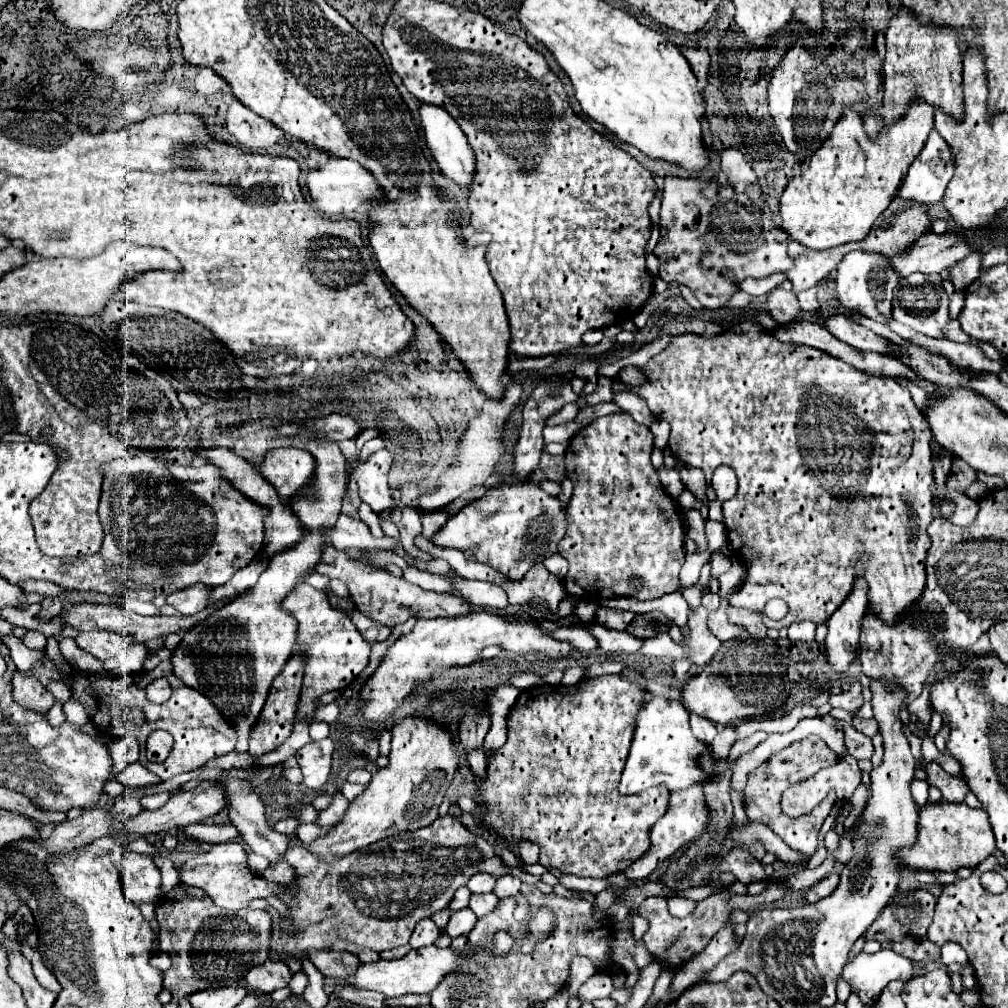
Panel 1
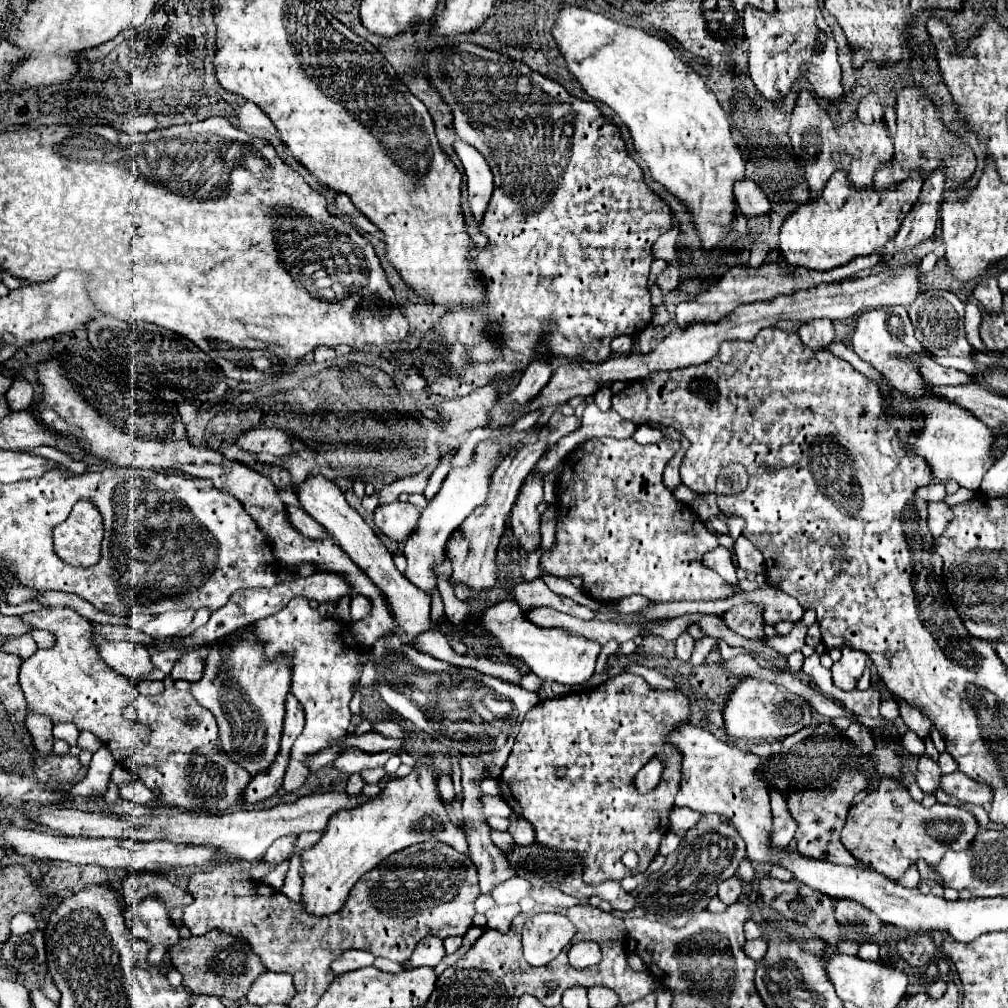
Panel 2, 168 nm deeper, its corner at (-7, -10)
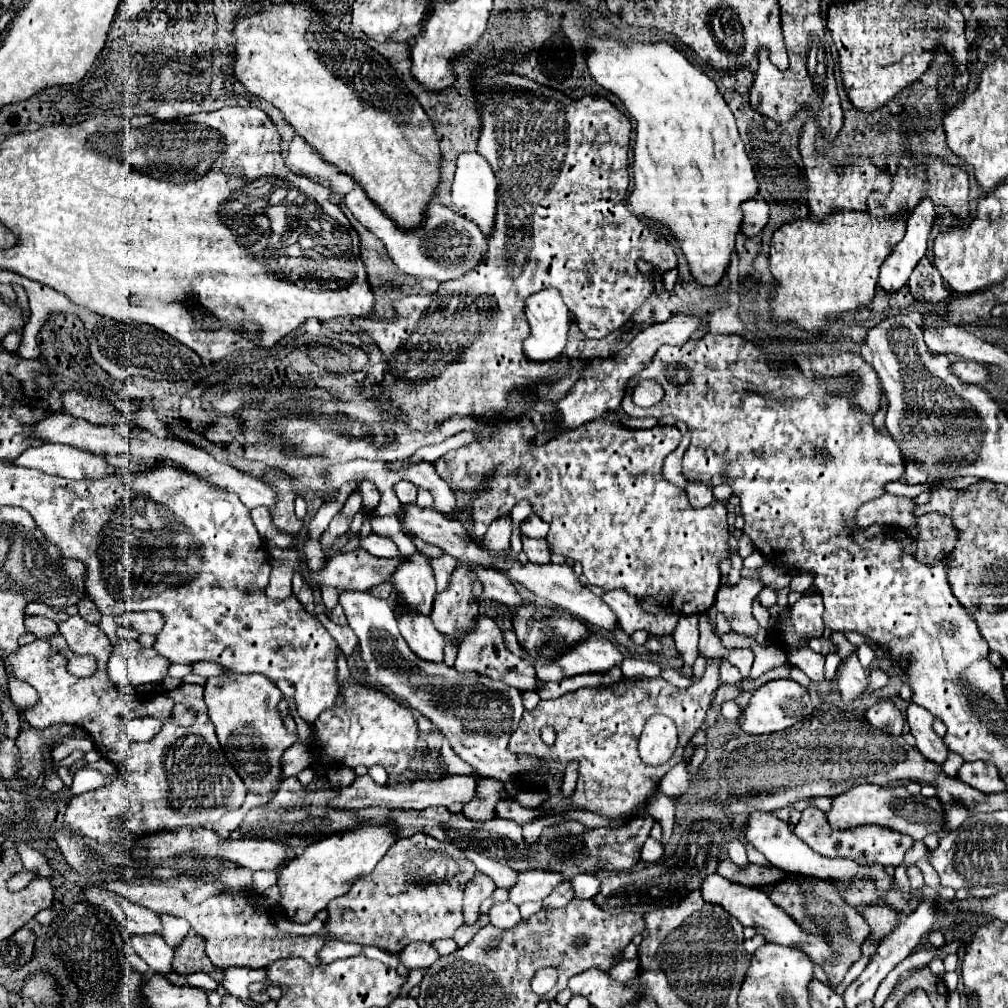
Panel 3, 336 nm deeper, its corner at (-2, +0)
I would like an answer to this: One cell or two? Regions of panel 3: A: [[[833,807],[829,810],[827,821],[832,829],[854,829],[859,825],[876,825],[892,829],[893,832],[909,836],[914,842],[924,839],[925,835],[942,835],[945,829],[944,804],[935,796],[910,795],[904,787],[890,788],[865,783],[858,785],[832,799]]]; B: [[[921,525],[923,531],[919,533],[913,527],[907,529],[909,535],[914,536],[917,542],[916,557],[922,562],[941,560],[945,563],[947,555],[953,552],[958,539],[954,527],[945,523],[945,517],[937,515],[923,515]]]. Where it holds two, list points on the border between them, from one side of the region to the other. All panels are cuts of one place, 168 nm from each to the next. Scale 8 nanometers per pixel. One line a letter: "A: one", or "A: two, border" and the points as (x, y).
A: one
B: one

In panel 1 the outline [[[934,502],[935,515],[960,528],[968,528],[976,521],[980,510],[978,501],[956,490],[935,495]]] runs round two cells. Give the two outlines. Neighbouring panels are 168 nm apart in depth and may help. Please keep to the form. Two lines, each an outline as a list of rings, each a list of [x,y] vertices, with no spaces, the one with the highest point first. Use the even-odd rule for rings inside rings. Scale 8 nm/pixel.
[[[949,491],[934,496],[934,502],[942,498],[948,498],[954,501],[956,508],[951,516],[950,523],[959,526],[960,528],[968,528],[973,521],[976,521],[977,514],[979,513],[979,502],[970,499],[965,493],[959,491]]]
[[[942,498],[935,503],[935,515],[949,521],[955,508],[956,505],[954,501],[948,498]]]

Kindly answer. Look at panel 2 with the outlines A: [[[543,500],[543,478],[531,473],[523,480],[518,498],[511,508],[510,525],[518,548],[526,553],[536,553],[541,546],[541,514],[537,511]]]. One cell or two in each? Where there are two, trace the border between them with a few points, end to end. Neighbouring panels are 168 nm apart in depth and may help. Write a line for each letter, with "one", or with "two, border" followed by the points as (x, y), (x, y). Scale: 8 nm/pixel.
A: one

